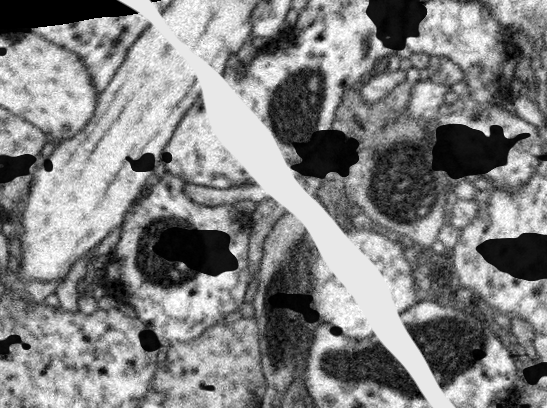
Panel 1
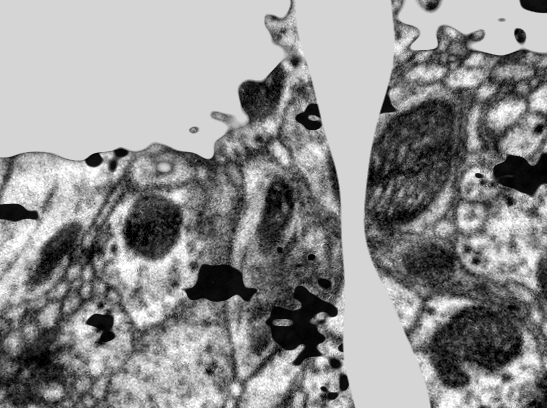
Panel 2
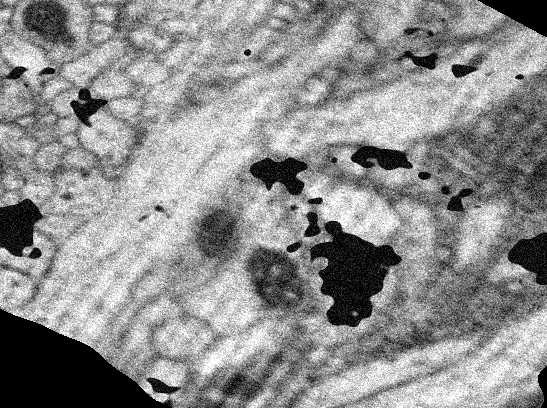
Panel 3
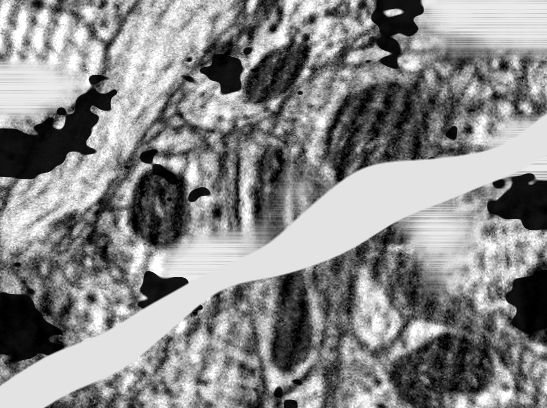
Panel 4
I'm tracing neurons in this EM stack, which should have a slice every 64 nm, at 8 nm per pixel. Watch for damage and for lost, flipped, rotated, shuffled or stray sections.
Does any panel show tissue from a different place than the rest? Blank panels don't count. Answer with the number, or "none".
3

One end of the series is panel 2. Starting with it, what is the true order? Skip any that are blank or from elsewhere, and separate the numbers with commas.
2, 4, 1

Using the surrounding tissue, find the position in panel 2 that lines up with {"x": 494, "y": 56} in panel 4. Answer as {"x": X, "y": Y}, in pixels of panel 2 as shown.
{"x": 534, "y": 75}

